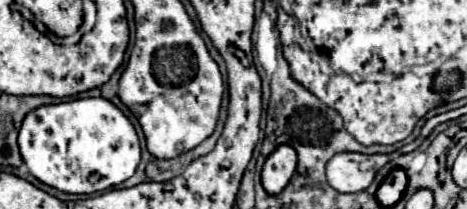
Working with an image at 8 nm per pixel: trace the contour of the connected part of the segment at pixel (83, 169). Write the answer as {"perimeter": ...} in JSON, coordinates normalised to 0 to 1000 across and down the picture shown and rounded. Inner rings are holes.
{"perimeter":[[[184,464],[69,531],[43,617],[43,732],[64,828],[137,923],[206,923],[248,895],[287,837],[300,780],[300,675],[287,598],[231,474]]]}

